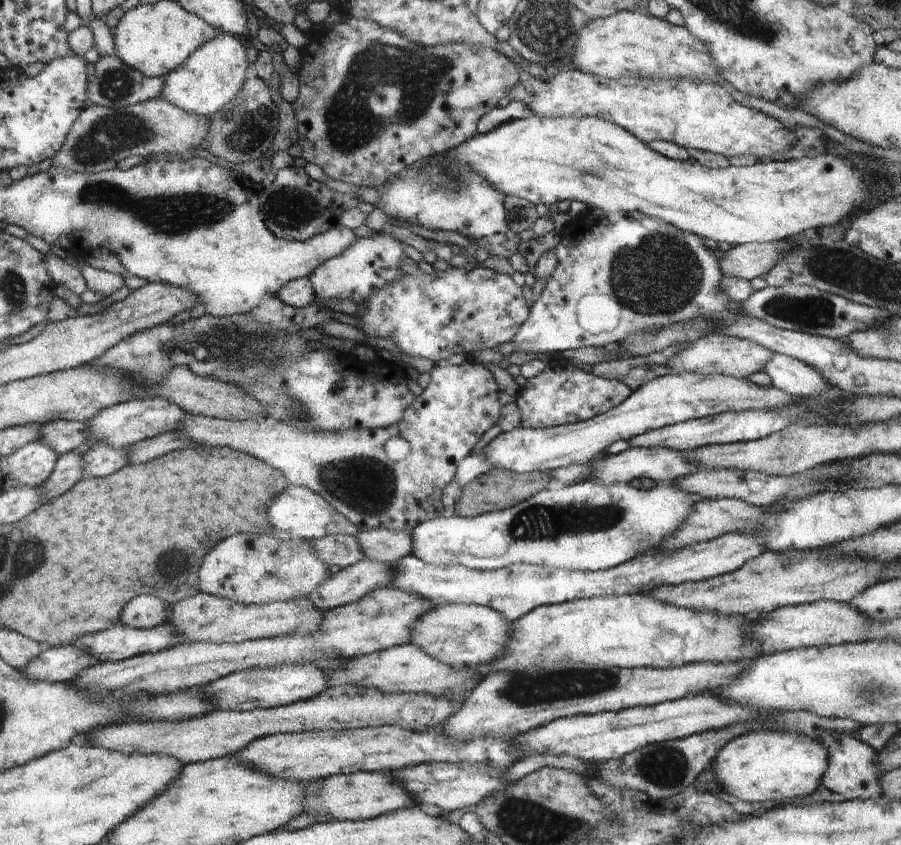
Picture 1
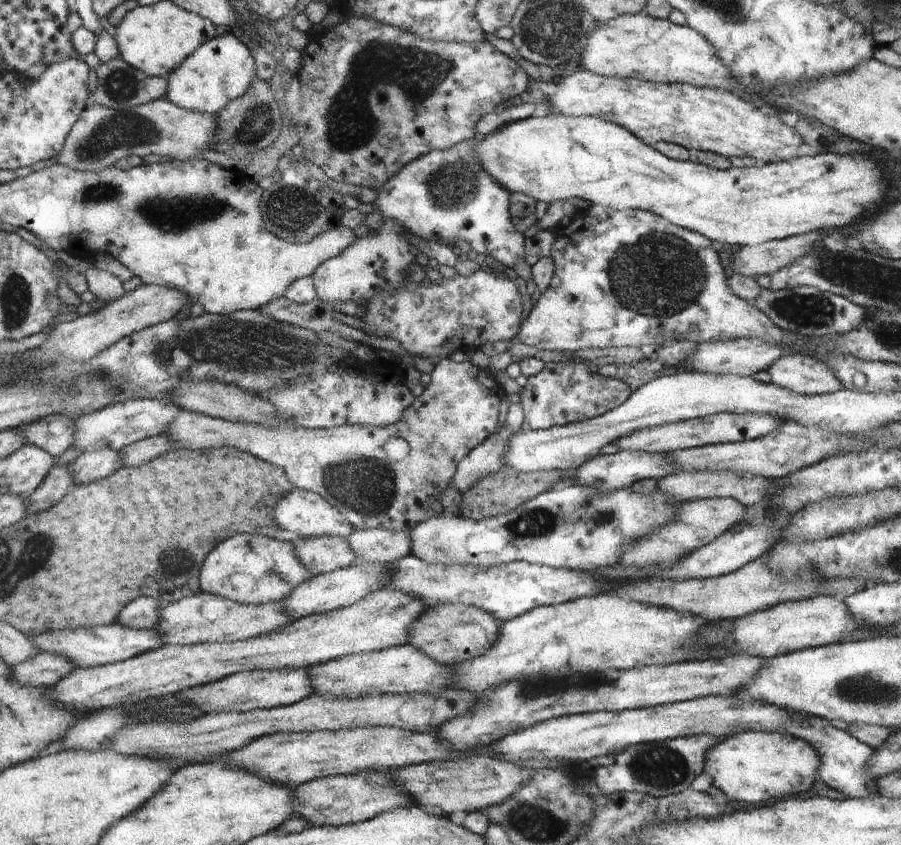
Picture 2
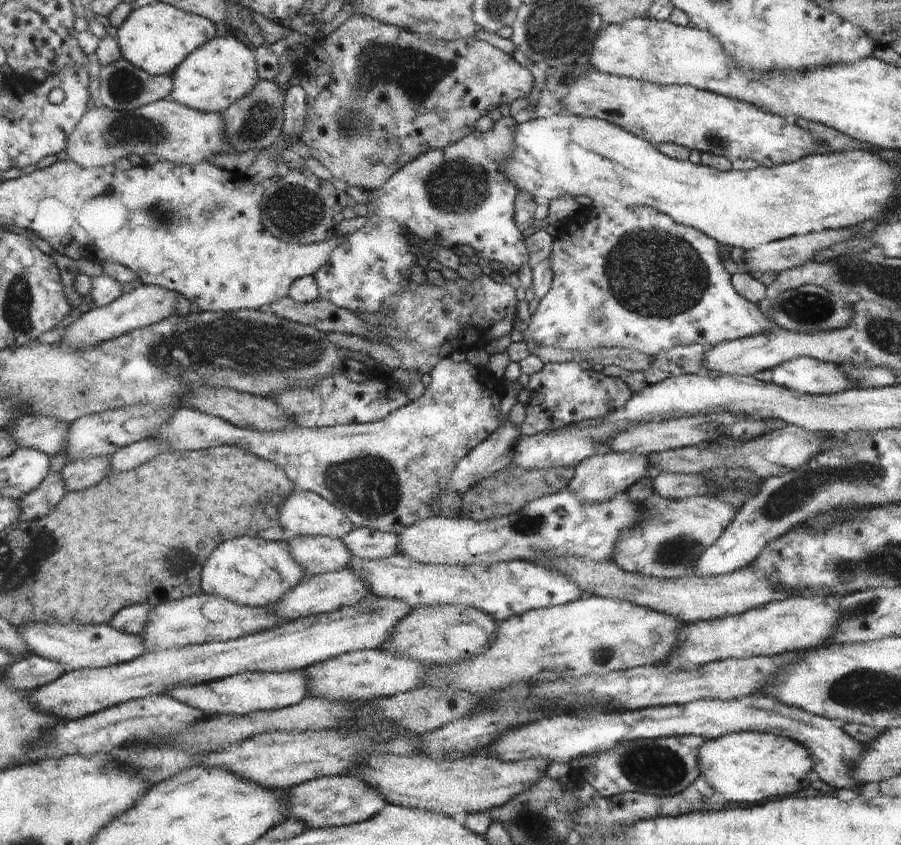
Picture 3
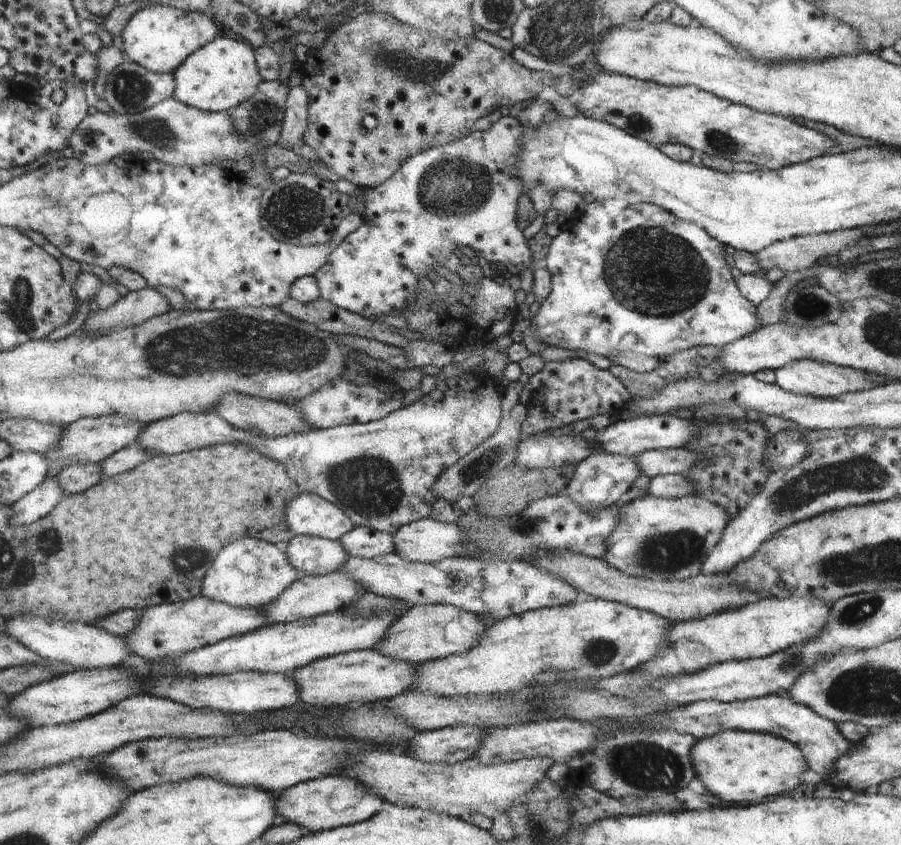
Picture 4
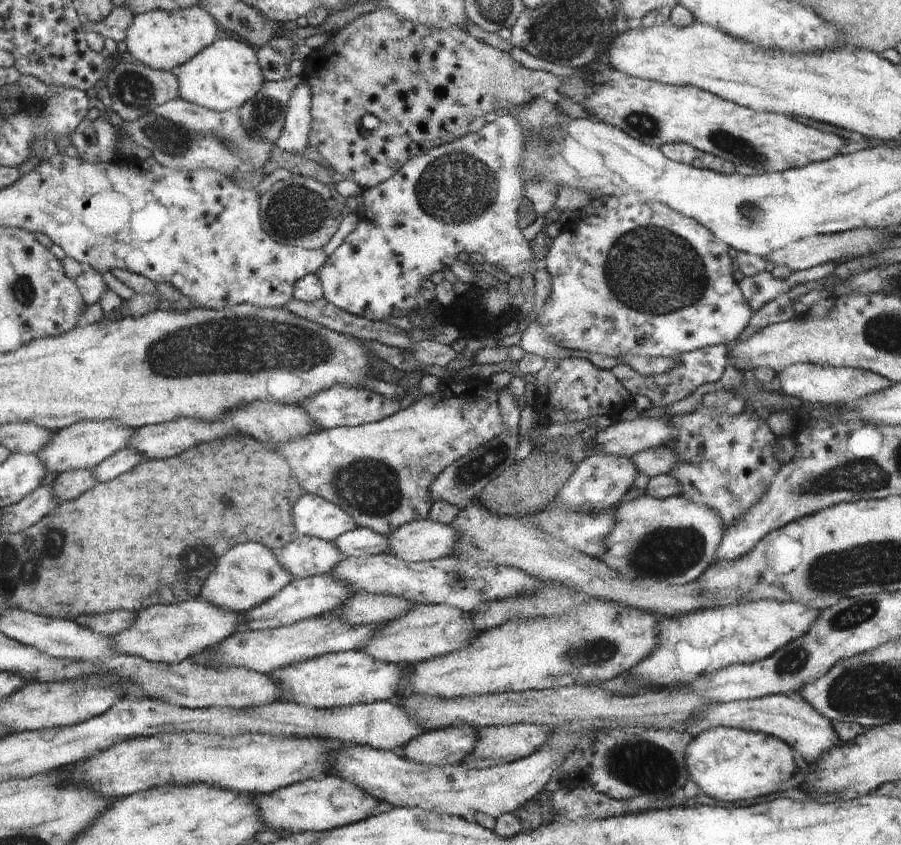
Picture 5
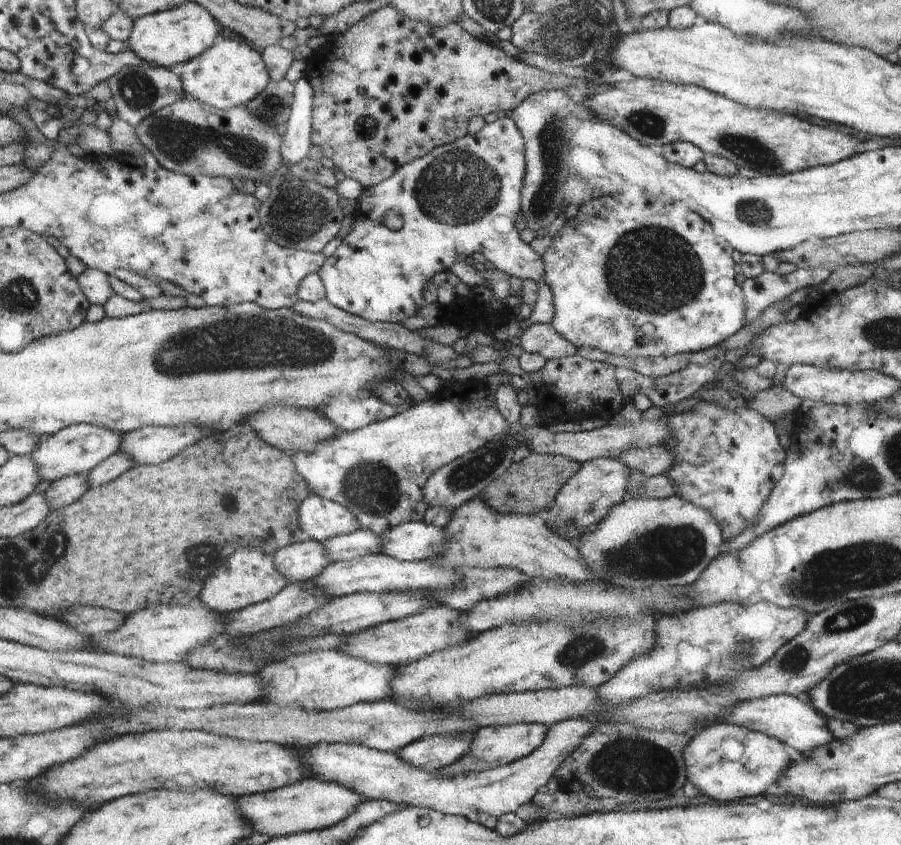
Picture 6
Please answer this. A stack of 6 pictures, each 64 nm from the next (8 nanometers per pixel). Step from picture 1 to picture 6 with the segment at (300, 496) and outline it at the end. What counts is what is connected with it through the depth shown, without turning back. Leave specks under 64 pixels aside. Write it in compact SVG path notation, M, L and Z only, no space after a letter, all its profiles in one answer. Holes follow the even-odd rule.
M315 494L303 501L299 520L303 532L320 543L361 528L360 521L350 510Z

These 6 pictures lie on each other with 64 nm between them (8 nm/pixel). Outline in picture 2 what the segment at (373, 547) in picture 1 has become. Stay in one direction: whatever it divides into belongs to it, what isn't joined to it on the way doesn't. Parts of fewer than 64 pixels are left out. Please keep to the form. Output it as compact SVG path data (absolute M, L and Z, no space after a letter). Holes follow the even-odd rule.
M362 529L352 532L348 540L351 540L359 561L384 566L411 554L411 537L404 532Z

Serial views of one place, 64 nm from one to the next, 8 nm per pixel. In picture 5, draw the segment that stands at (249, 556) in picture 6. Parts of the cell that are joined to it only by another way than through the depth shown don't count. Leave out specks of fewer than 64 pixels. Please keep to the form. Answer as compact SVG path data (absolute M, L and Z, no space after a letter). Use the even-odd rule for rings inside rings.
M247 542L238 544L234 550L224 556L216 572L212 572L212 576L204 585L204 597L213 604L244 614L273 599L287 584L291 583L293 578L290 570L284 568L275 550L265 544Z

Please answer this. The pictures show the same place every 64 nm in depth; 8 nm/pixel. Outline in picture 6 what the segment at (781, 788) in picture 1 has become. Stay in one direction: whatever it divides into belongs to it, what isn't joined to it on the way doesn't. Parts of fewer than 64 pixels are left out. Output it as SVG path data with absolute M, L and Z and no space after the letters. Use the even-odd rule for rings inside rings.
M714 722L693 735L684 754L687 781L706 796L724 802L740 801L764 794L772 784L781 782L790 767L784 744L775 737L740 726Z

